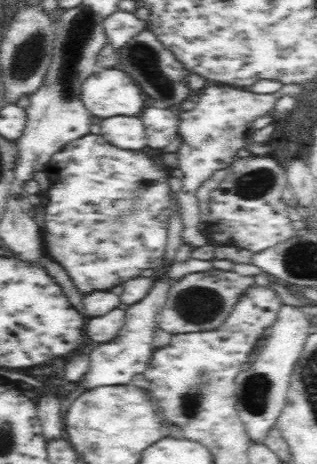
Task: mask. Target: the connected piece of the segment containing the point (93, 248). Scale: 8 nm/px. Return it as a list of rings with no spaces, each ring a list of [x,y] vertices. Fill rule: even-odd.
[[[90,133],[82,139],[68,142],[68,147],[52,155],[44,171],[50,179],[46,193],[50,197],[48,207],[46,211],[39,211],[44,213],[46,219],[42,221],[46,227],[44,237],[48,239],[50,255],[58,259],[66,272],[72,275],[80,291],[108,289],[120,285],[120,281],[140,276],[144,269],[162,263],[167,244],[170,191],[168,179],[164,179],[162,175],[162,167],[157,165],[150,155],[140,150],[118,149],[106,143],[104,136]]]

